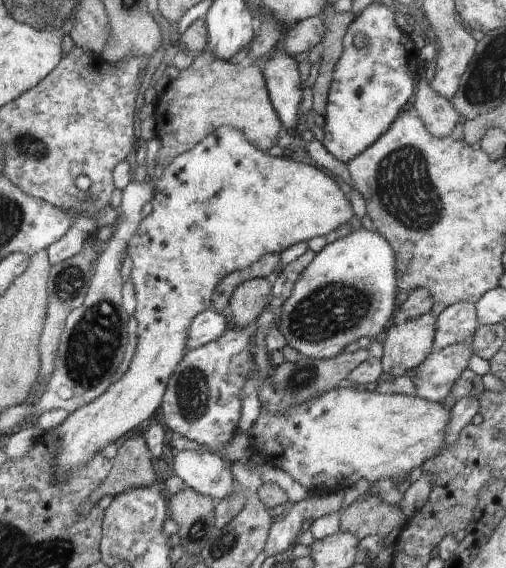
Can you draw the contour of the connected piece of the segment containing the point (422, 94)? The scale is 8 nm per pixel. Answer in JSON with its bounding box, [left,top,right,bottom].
[413,82,459,137]

